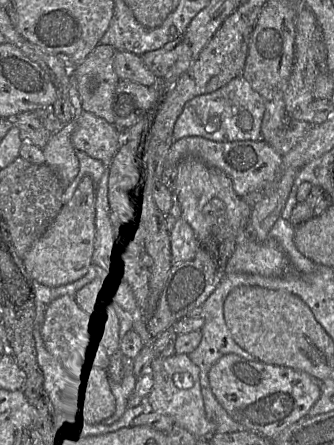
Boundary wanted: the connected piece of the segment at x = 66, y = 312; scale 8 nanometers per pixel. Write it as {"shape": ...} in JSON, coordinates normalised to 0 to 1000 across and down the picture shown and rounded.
{"shape":[[[186,663],[144,685],[120,746],[138,787],[204,838],[251,840],[278,829],[323,827],[341,807],[341,789],[207,663]]]}

